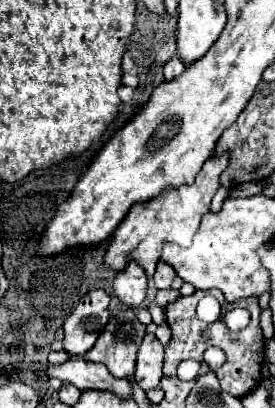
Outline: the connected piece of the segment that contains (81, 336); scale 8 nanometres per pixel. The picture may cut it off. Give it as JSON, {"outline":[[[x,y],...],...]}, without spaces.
{"outline":[[[92,290],[80,298],[74,312],[64,322],[64,350],[82,358],[108,322],[110,296],[104,290]]]}

